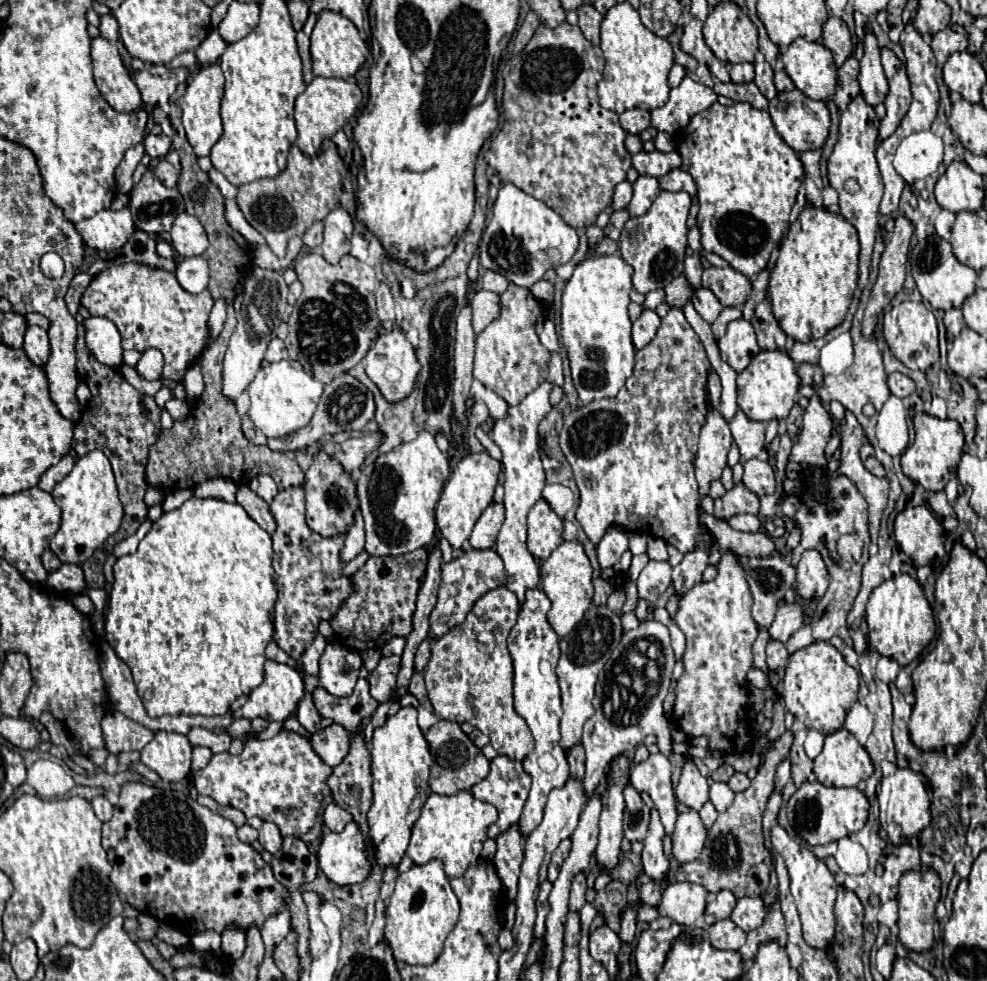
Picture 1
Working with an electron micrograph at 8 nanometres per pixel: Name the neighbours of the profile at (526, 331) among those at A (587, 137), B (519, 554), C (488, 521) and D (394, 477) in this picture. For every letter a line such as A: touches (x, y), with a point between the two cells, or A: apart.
A: apart
B: touches (529, 393)
C: apart
D: apart

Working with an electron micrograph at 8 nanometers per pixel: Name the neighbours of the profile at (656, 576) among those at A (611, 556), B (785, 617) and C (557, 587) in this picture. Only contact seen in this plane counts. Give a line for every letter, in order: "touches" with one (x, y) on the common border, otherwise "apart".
A: apart
B: apart
C: apart

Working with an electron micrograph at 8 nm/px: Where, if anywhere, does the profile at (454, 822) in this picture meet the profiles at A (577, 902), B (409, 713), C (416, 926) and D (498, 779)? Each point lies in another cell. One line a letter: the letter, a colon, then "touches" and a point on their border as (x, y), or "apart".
A: apart
B: touches (415, 822)
C: touches (435, 859)
D: touches (491, 805)

